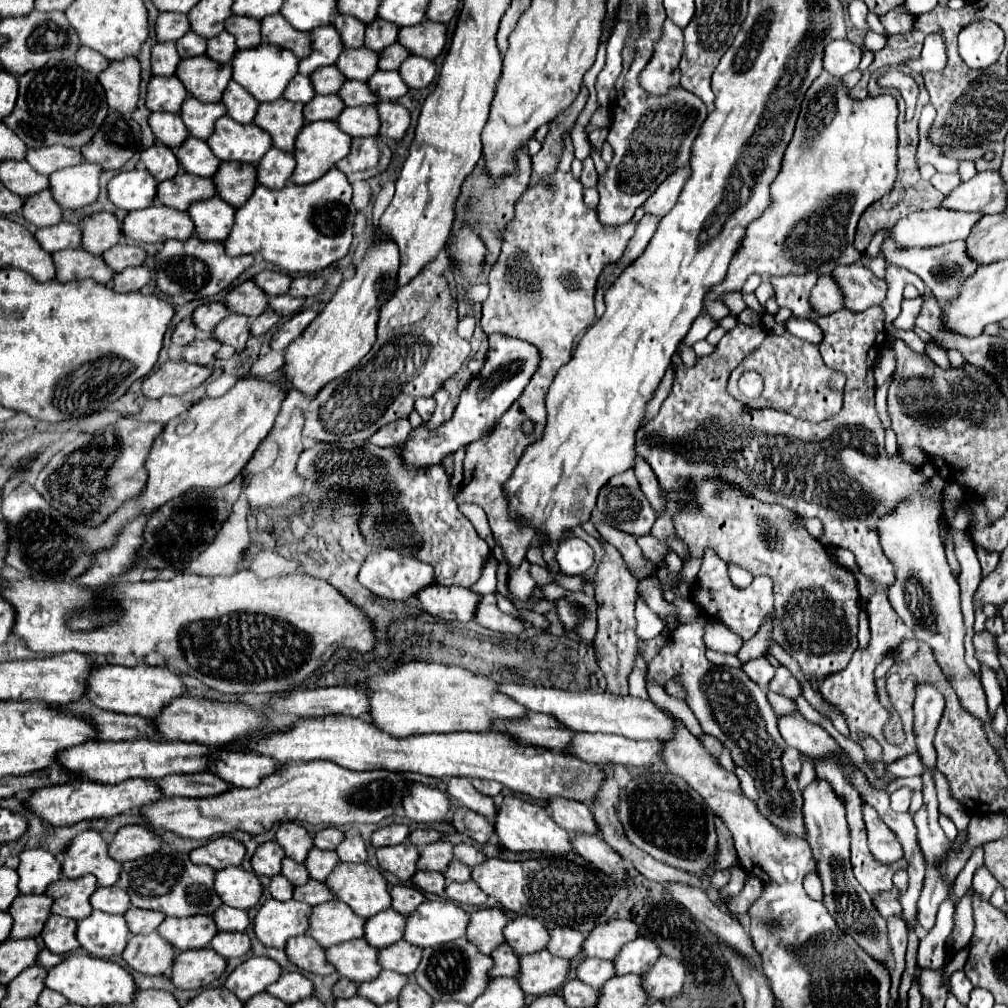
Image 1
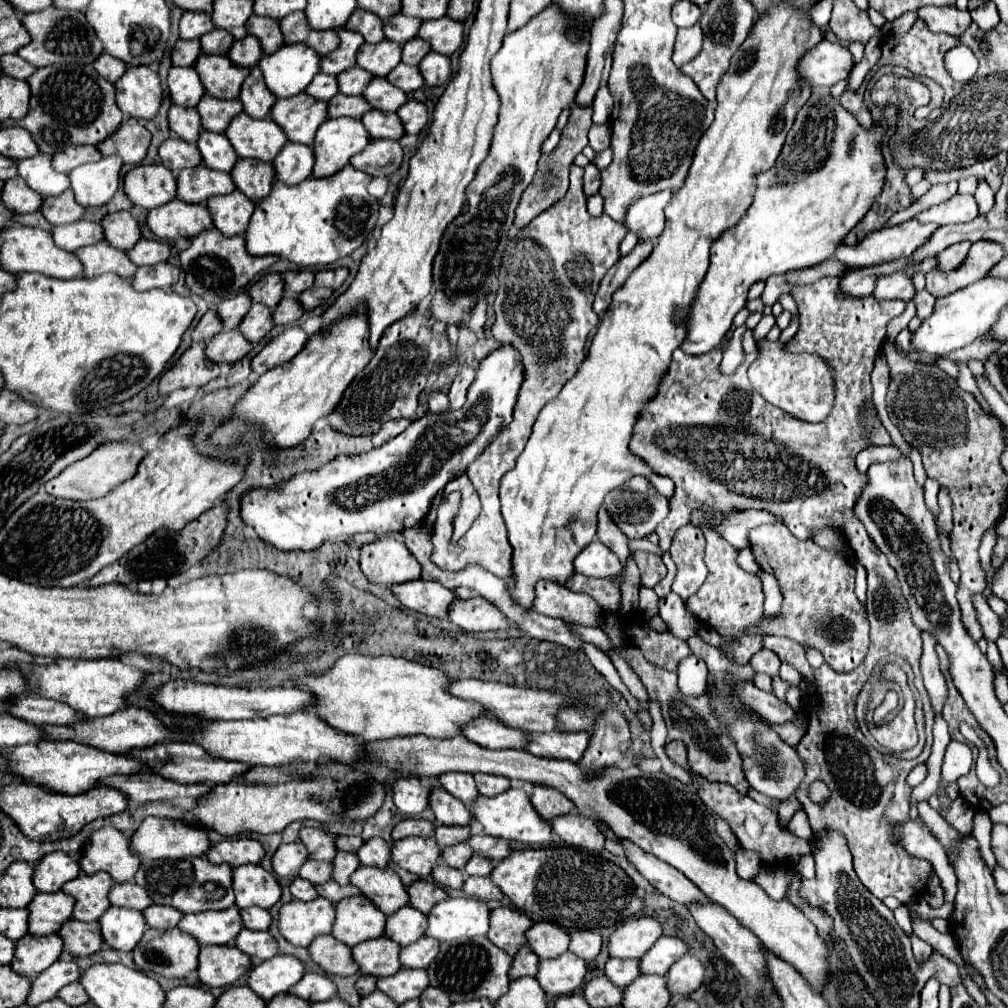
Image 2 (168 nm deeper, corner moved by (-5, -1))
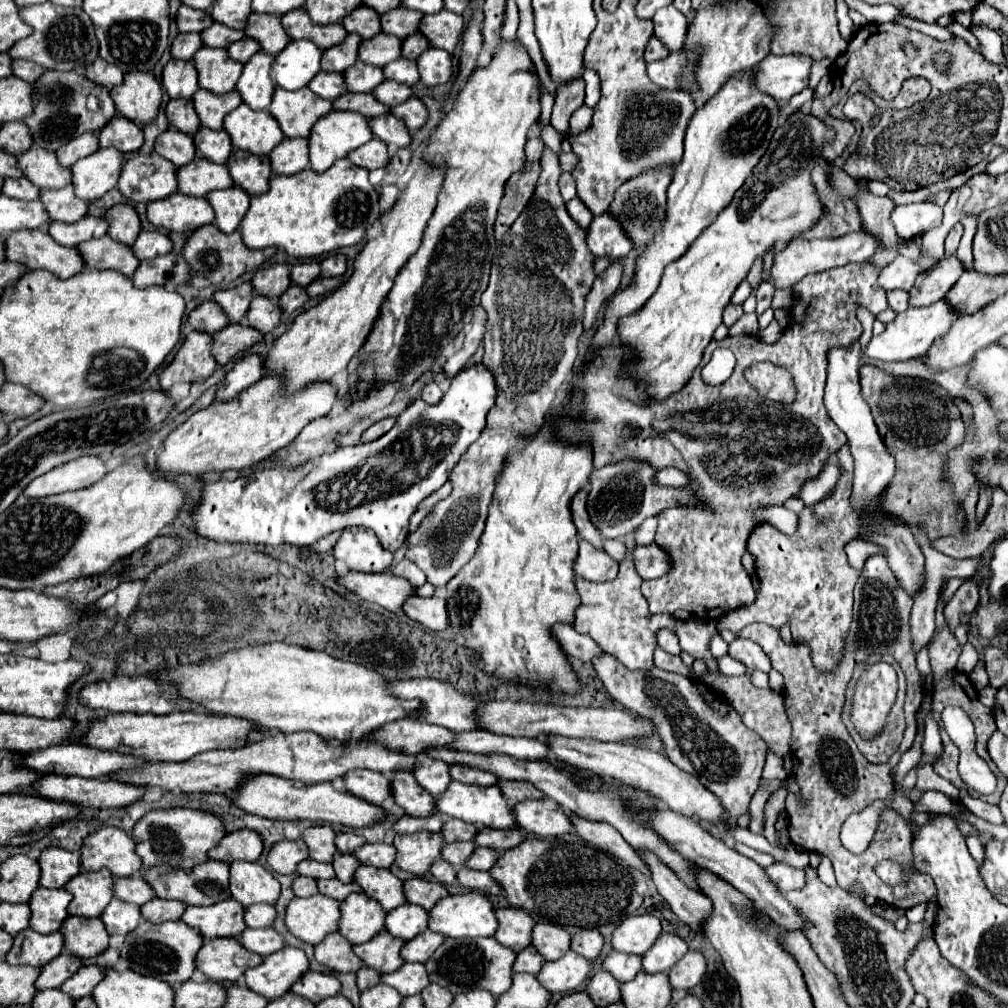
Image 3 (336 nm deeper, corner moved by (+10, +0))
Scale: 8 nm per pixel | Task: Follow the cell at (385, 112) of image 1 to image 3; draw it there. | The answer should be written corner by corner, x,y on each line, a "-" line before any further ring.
410,97
408,101
392,107
390,111
394,117
398,117
400,121
404,121
404,125
408,127
410,133
418,131
424,123
426,123
426,117
428,117
428,111
424,107
424,103
416,97

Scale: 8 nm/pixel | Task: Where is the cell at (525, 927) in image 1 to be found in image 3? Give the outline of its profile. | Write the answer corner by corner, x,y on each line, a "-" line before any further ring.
536,923
532,929
532,947
544,961
556,961
570,949
570,933
554,923

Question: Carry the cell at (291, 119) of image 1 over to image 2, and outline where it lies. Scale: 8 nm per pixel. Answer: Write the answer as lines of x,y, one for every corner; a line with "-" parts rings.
307,92
279,98
271,110
271,118
285,130
291,142
311,146
319,124
327,120
327,102
315,100

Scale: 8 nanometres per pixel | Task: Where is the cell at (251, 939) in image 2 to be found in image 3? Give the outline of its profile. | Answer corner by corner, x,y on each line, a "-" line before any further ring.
246,927
238,937
236,941
252,951
252,953
258,953
260,957
266,957
278,949
284,947
284,939
272,929
272,927
266,927
266,929
250,929

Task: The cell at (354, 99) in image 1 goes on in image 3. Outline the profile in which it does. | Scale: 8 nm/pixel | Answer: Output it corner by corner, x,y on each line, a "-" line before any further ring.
382,81
380,87
372,89
372,95
386,107
394,107
412,97
412,89
408,85
400,85
394,81

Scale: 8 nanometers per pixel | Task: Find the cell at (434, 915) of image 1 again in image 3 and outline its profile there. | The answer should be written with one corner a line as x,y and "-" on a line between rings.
472,891
440,899
428,915
428,929
444,937
492,937
498,927
492,903

